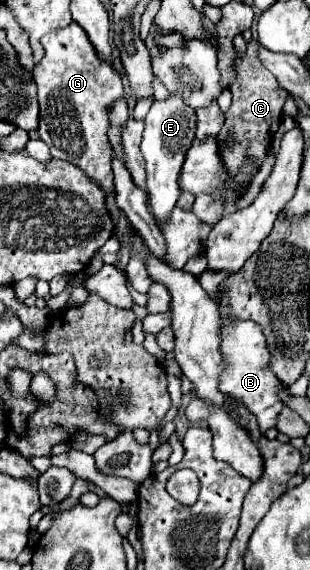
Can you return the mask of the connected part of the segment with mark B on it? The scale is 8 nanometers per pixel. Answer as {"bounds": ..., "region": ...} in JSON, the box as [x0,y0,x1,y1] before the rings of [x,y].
{"bounds":[219,319,283,433],"region":[[[223,319],[223,321],[225,323],[221,333],[221,353],[225,355],[225,361],[229,367],[219,377],[219,389],[231,399],[245,403],[245,407],[257,417],[261,433],[265,433],[269,427],[275,425],[277,413],[283,407],[277,397],[279,379],[267,369],[269,351],[267,351],[265,337],[261,333],[261,327],[253,321],[235,321],[235,323],[229,323],[229,319]]]}

